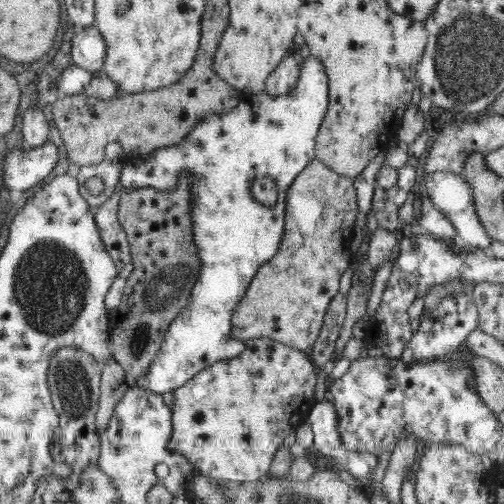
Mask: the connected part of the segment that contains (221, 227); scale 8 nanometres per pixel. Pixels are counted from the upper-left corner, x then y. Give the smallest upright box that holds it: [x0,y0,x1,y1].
[119,55,328,395]

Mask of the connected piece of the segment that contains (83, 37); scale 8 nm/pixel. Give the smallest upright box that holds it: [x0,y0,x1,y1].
[70,25,107,73]

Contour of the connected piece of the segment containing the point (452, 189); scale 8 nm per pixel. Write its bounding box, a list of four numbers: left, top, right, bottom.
[424,171,492,250]

